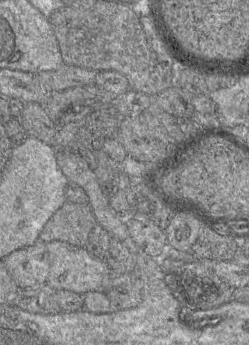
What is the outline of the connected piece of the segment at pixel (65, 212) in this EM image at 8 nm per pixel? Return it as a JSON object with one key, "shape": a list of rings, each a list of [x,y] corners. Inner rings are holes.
{"shape":[[[65,202],[45,224],[39,240],[44,243],[61,241],[85,247],[97,222],[89,204]]]}

